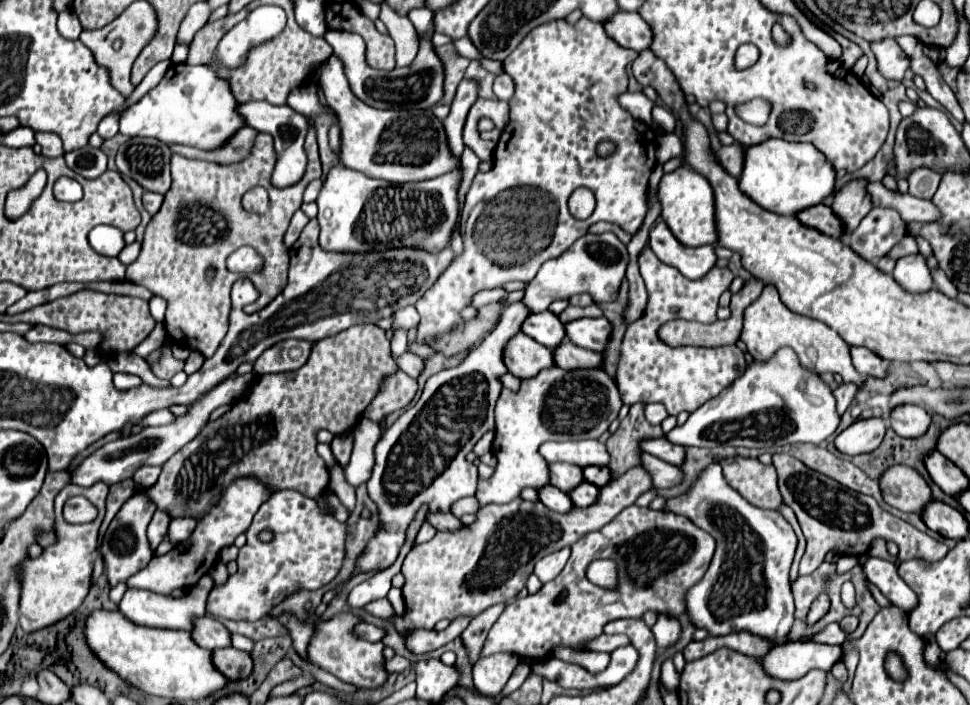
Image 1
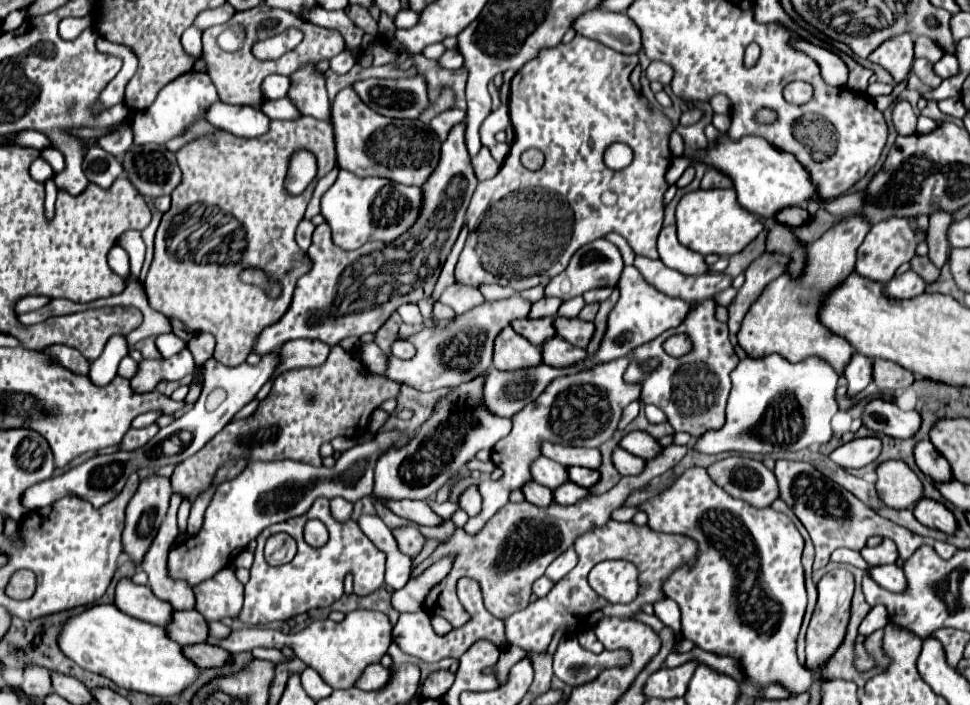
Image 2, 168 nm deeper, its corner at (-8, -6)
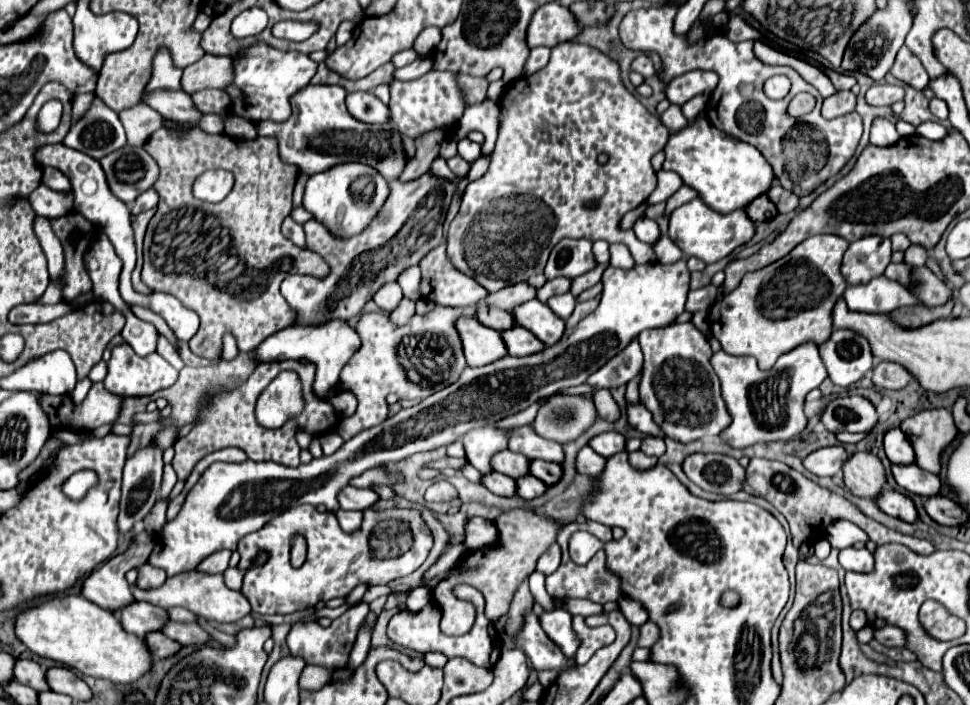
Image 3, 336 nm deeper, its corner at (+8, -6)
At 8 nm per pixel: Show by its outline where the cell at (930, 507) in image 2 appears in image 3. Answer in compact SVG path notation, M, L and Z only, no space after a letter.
M882 489L882 493L876 497L876 505L882 513L896 517L896 519L902 519L902 521L912 523L918 519L914 503L906 495L902 495L894 489Z

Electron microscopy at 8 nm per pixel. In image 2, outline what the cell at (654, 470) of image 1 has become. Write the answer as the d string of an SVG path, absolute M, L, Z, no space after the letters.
M618 447L616 453L612 453L612 461L622 475L640 475L646 467L646 461L642 461L640 457L624 451L622 447Z

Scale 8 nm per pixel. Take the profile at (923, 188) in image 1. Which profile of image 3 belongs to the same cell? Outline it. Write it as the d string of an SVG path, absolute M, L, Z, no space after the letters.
M910 245L906 251L904 251L904 261L908 261L910 265L916 265L916 267L922 267L924 261L926 261L928 253L926 249L920 249L918 245Z

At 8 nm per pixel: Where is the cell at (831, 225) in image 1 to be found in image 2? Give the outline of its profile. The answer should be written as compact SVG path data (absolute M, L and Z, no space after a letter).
M800 207L800 209L784 209L784 213L780 213L780 217L776 219L788 227L802 227L808 221L812 221L812 215L804 207Z

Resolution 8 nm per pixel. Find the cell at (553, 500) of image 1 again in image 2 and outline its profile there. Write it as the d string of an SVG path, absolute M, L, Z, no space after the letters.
M530 481L528 485L524 485L522 493L526 495L526 499L538 507L548 507L554 503L554 493L548 491L548 487L536 483L536 481Z

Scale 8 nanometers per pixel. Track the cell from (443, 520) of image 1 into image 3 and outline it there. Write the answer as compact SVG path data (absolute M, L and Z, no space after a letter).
M350 485L340 489L340 495L338 495L340 507L348 509L348 511L364 511L364 509L372 507L378 499L380 497L372 489L356 489Z

